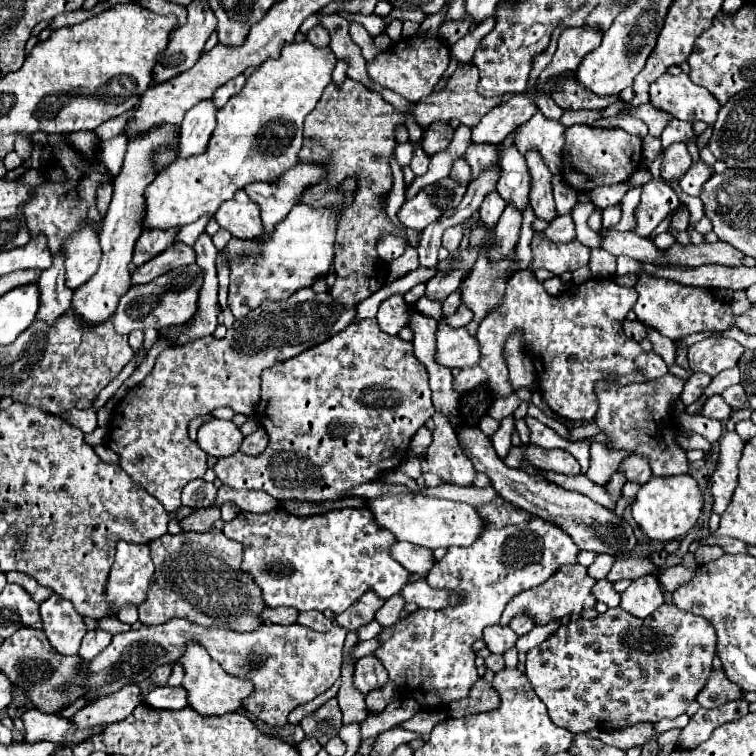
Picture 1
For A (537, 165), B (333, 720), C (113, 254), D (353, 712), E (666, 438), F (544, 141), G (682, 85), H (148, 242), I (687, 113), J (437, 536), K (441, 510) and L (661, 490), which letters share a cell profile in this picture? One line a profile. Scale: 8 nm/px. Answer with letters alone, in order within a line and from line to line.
A
B
C
D
E
F
G I
H
J K
L

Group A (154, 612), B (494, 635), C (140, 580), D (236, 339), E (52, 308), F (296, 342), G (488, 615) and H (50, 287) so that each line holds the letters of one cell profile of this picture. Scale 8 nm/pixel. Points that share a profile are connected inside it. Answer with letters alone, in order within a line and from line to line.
A
B
C
D F
E H
G

